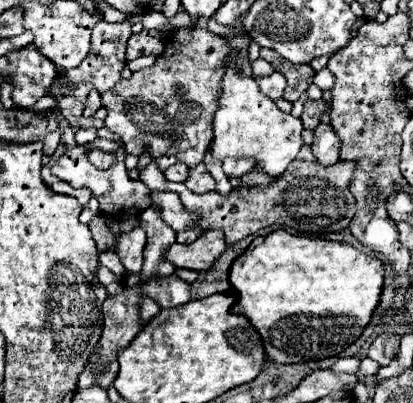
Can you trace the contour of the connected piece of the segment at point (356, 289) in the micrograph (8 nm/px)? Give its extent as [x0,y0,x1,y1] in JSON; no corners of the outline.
[229,230,385,364]

